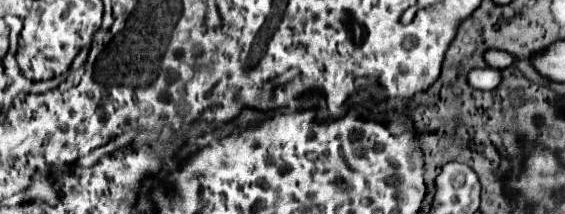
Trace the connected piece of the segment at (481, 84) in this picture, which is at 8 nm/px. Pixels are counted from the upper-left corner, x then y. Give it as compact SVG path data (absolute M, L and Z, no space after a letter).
M486 67L486 69L474 69L468 73L468 83L474 89L482 89L482 91L490 91L492 87L500 85L500 71Z

